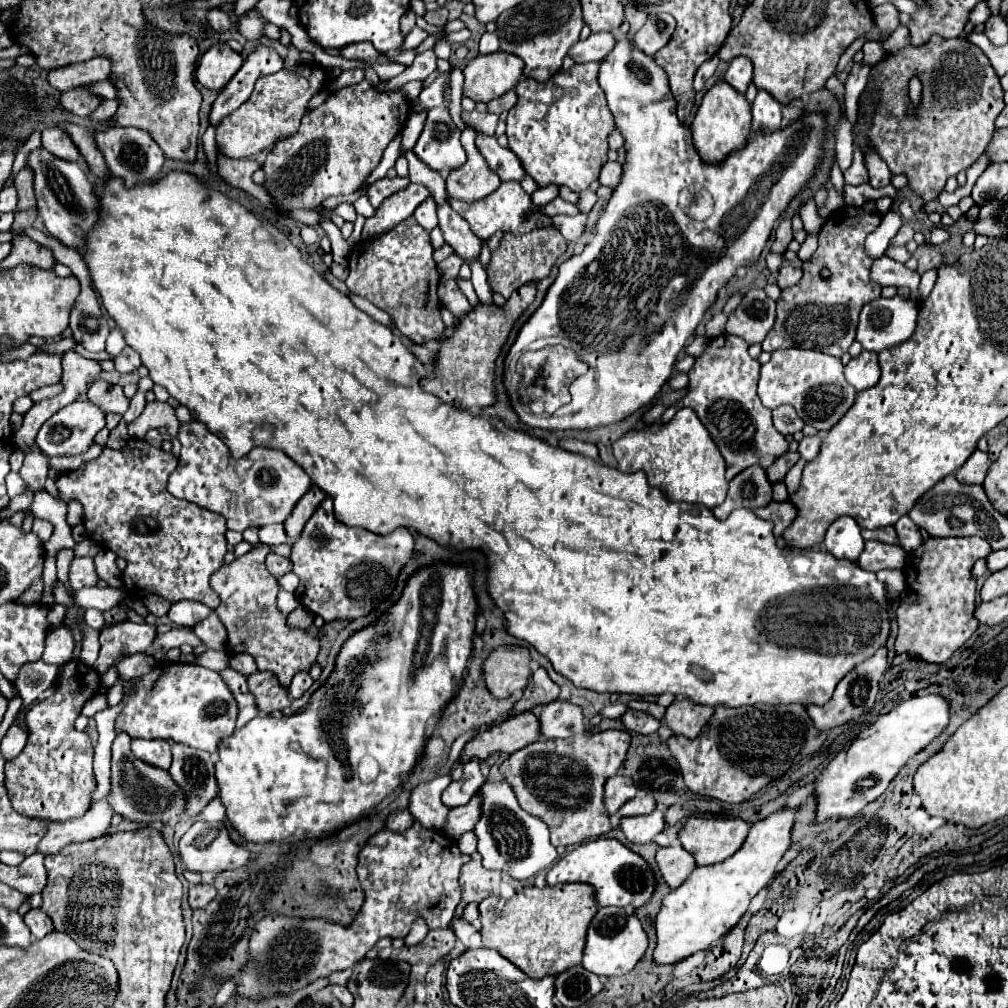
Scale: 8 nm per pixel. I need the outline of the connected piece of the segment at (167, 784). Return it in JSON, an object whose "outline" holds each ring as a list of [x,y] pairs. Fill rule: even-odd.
{"outline":[[[127,732],[117,734],[113,742],[113,760],[111,760],[111,796],[109,802],[115,806],[117,814],[121,814],[125,820],[133,820],[139,824],[151,824],[151,822],[163,822],[163,824],[173,824],[177,822],[179,816],[185,814],[187,806],[187,794],[185,790],[171,778],[171,774],[163,768],[147,766],[147,762],[129,758],[131,752],[127,750],[129,744],[125,740],[131,740]]]}

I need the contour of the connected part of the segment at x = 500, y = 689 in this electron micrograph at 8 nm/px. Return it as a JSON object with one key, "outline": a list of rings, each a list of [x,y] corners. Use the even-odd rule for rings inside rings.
{"outline":[[[499,646],[495,652],[489,654],[489,658],[485,660],[483,666],[483,674],[485,674],[485,682],[489,692],[495,698],[509,698],[515,690],[523,690],[531,678],[531,654],[525,646]]]}

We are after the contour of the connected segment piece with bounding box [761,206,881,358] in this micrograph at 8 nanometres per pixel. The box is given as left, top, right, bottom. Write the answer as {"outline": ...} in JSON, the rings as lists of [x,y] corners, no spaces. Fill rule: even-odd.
{"outline":[[[843,206],[827,218],[827,222],[819,232],[819,248],[815,250],[813,258],[803,264],[803,278],[799,280],[799,284],[791,286],[789,290],[783,290],[777,302],[777,322],[773,330],[767,334],[767,338],[763,340],[761,344],[763,350],[773,352],[779,348],[811,348],[835,358],[841,358],[849,350],[849,346],[855,342],[861,308],[867,302],[877,300],[881,296],[881,288],[869,280],[869,268],[873,260],[865,254],[863,248],[867,234],[871,234],[879,226],[879,222],[881,222],[881,214],[867,214],[861,208],[851,208],[851,206]],[[823,268],[831,272],[829,278],[821,276]]]}

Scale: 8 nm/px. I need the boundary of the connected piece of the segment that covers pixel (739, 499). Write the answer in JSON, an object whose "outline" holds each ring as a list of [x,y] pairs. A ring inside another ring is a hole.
{"outline":[[[751,466],[729,482],[729,492],[723,504],[713,508],[719,520],[725,520],[737,508],[757,510],[771,502],[771,482],[761,466]]]}

